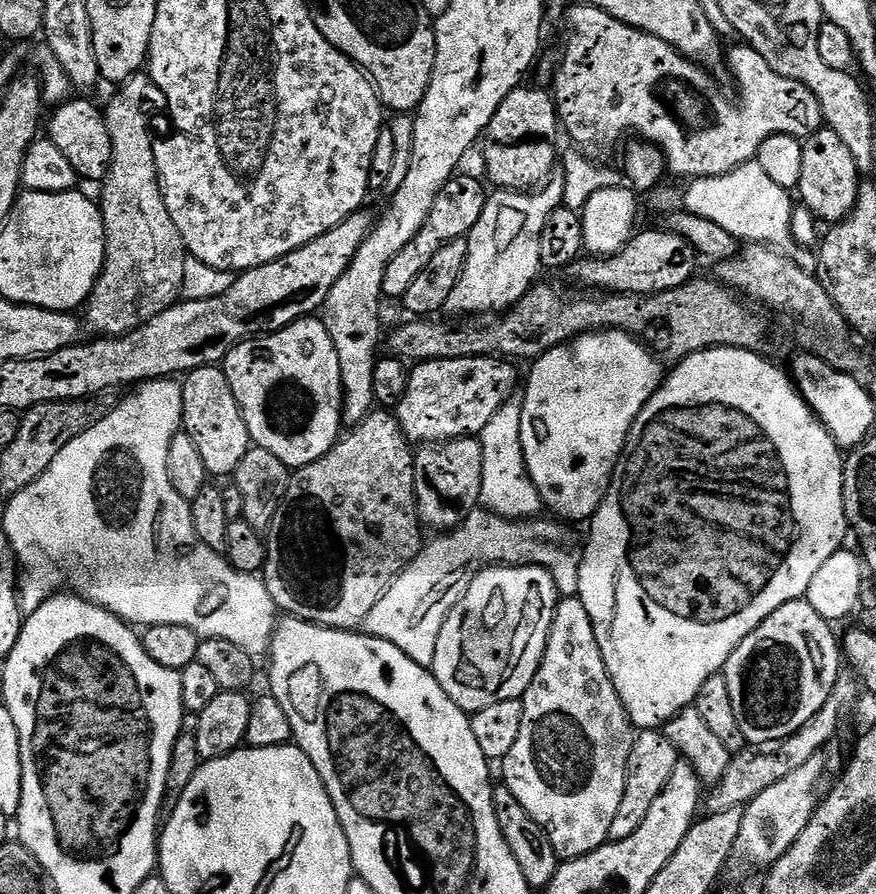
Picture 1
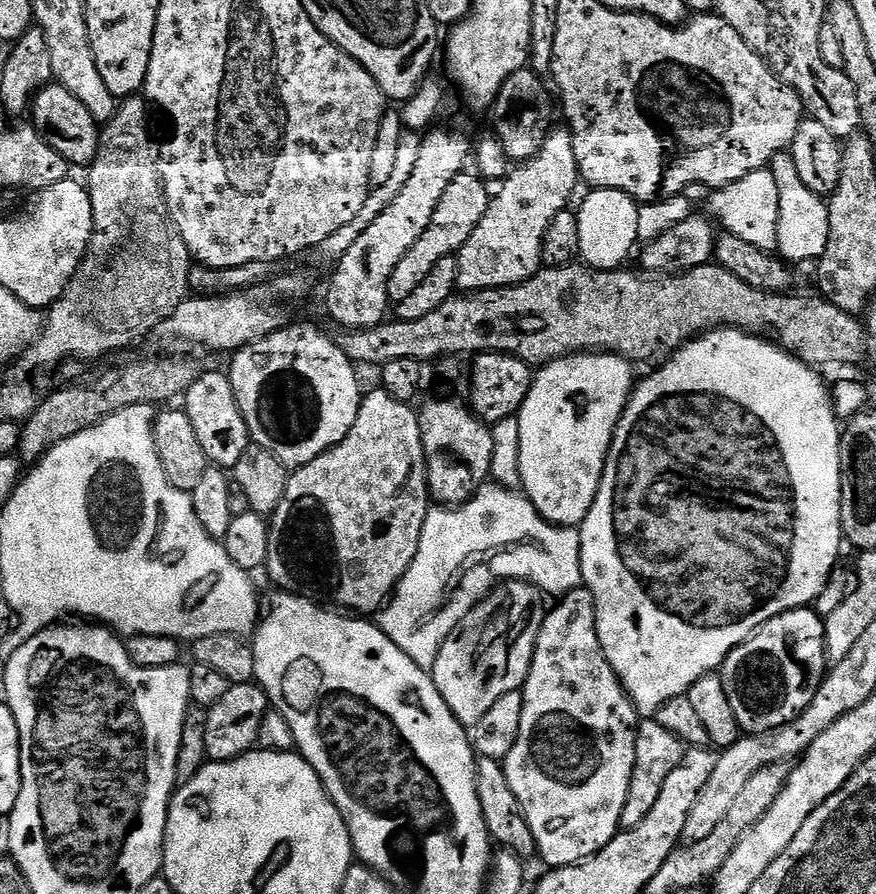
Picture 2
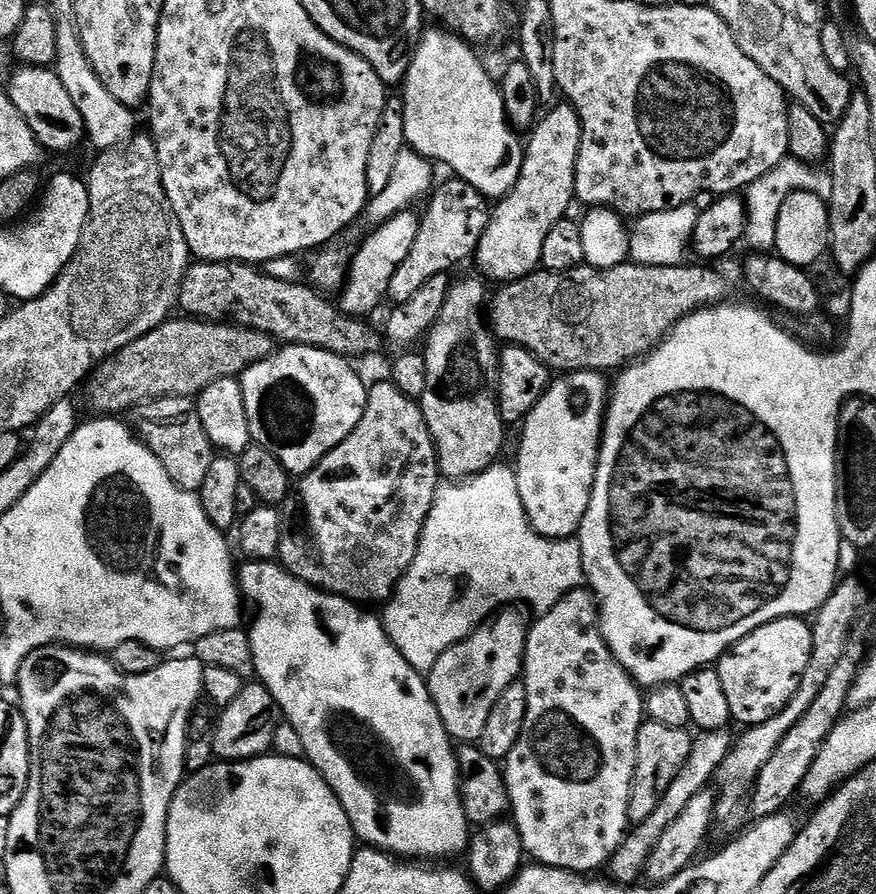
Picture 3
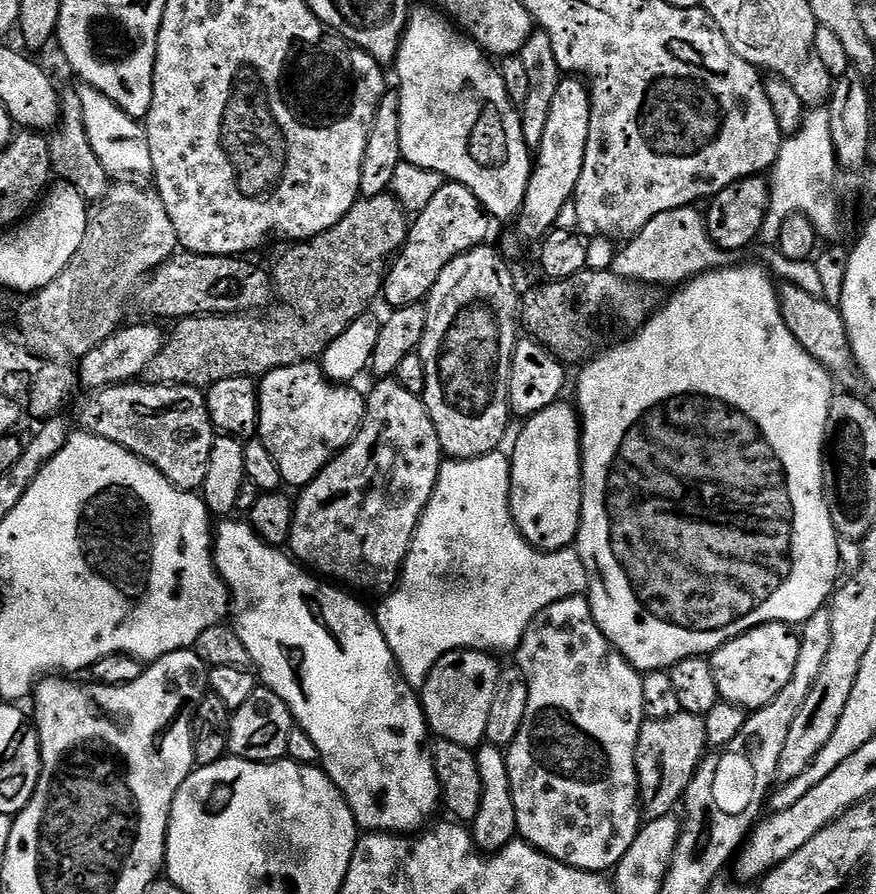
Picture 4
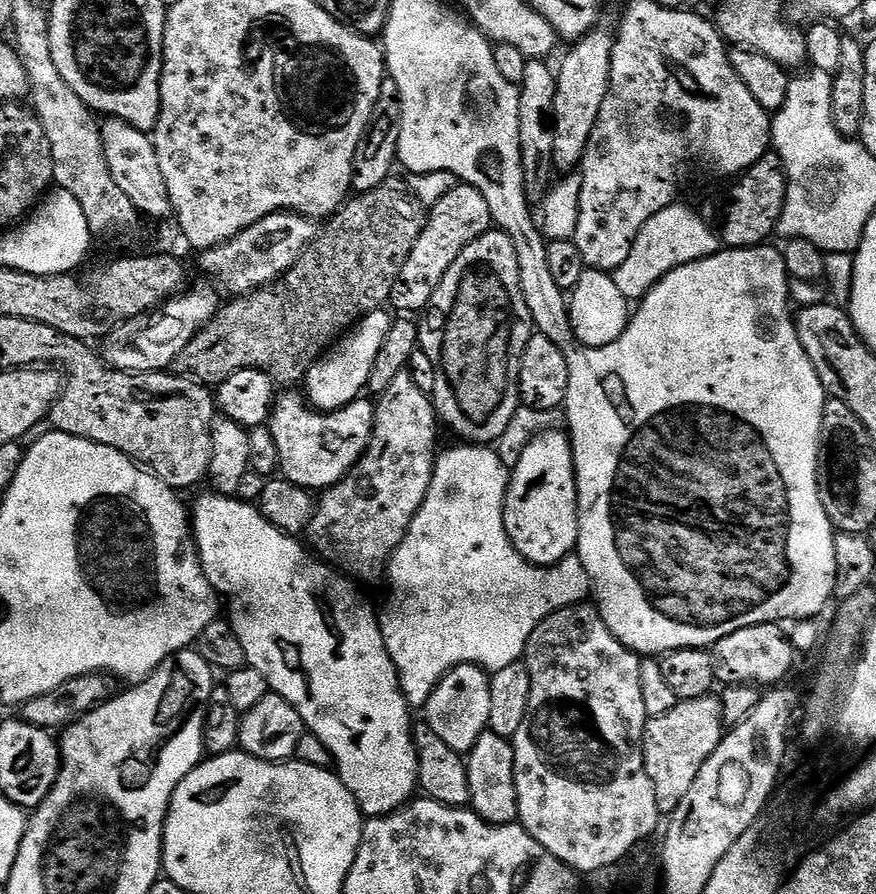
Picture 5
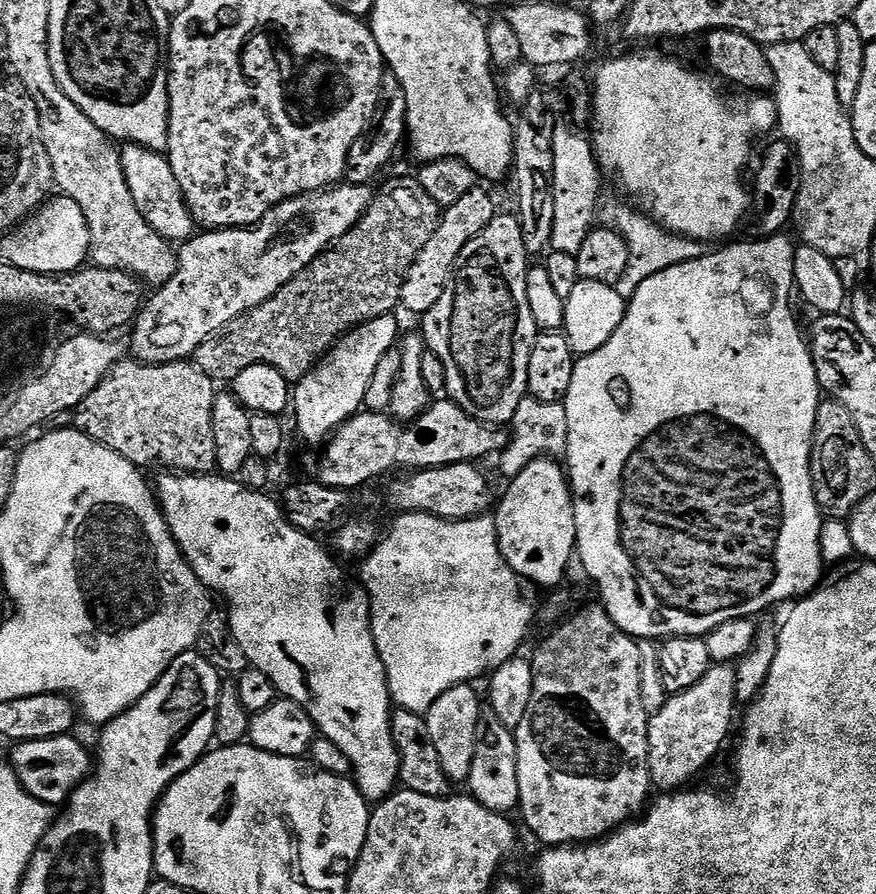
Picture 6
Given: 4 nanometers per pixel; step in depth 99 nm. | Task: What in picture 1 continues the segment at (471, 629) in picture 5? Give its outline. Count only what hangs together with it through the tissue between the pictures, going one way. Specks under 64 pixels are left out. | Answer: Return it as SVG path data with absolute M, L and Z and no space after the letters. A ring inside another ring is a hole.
M477 510L464 519L459 526L454 529L445 531L443 534L436 534L432 541L425 543L421 547L420 553L409 562L408 567L400 573L399 578L386 590L386 594L382 594L382 598L378 598L378 606L374 606L374 610L370 610L370 614L366 614L362 631L365 636L373 636L374 638L382 638L386 642L390 642L394 646L398 646L398 650L402 650L402 654L406 654L406 658L410 658L414 662L418 662L418 666L431 669L434 662L434 650L438 650L438 634L442 634L442 626L446 622L446 618L450 614L450 610L454 610L454 606L466 594L466 590L470 586L470 582L474 582L474 578L482 571L483 568L490 568L498 564L537 564L539 568L545 568L556 579L556 586L561 597L567 598L577 595L578 578L580 577L580 561L582 559L581 541L576 541L576 536L571 532L571 527L565 526L563 523L557 522L555 519L544 520L545 518L509 518L507 516L499 516L497 512L487 510Z

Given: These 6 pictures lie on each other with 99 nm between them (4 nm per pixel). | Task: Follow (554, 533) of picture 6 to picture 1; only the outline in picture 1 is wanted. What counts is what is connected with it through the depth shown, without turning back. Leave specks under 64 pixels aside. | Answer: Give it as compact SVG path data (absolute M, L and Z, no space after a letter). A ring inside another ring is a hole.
M610 328L607 330L597 330L595 332L585 332L582 336L577 336L574 340L569 340L566 344L560 344L557 348L552 348L546 354L542 354L541 356L535 357L534 363L536 364L532 368L532 373L528 376L528 385L525 386L524 392L522 388L522 399L524 405L522 406L522 454L526 458L526 470L530 474L530 478L534 482L534 486L540 492L541 501L546 505L547 511L548 508L555 514L561 521L564 522L572 522L568 520L584 520L584 522L591 521L592 517L595 516L596 511L600 509L600 504L606 498L606 494L608 493L608 487L612 485L612 476L616 473L616 466L620 463L623 455L624 455L624 445L628 443L628 435L632 433L632 427L634 426L634 422L640 419L640 411L642 410L642 406L646 406L646 402L648 399L653 396L655 392L657 392L660 388L660 385L666 375L666 368L663 363L641 341L637 340L635 336L629 334L629 332L620 332L617 328Z

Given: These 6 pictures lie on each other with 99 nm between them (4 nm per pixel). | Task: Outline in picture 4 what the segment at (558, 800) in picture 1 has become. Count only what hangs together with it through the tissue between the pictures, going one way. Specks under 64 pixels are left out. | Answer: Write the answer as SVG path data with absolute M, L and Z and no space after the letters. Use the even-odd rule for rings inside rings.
M571 596L562 602L554 602L554 606L546 606L530 622L520 647L514 656L515 663L522 670L528 683L528 701L526 702L526 718L522 718L522 730L518 730L518 738L507 745L508 769L510 770L510 790L514 794L514 810L518 814L517 833L528 843L534 845L539 852L545 852L550 858L562 862L571 868L598 872L601 874L615 869L617 862L630 850L634 838L642 827L642 809L640 806L640 783L636 773L636 747L638 734L645 722L644 703L642 702L643 675L633 668L632 663L612 647L606 634L594 622L592 607L584 596Z

